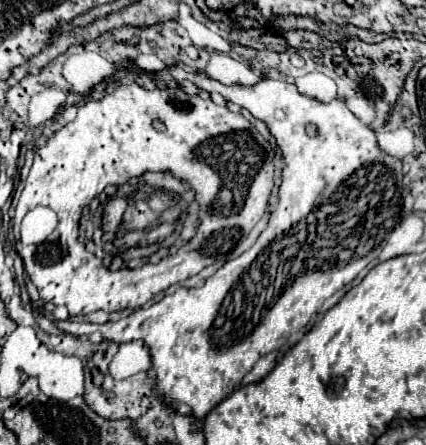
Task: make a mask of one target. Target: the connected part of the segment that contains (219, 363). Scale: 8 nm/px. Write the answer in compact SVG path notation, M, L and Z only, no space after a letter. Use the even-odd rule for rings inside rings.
M179 66L163 68L159 80L163 82L163 78L175 78L177 82L187 78L207 92L219 92L225 100L247 108L253 118L265 120L277 144L283 148L283 160L287 162L281 186L313 188L317 192L317 196L313 196L311 192L279 196L279 206L275 208L267 230L257 238L253 248L221 266L201 288L177 288L173 294L163 296L149 308L139 308L117 322L57 322L57 328L61 332L73 336L89 336L93 332L101 332L105 340L117 344L143 340L151 352L151 368L155 370L155 392L169 406L187 404L191 408L191 416L203 420L221 400L225 400L235 390L235 386L243 380L247 372L251 372L261 356L279 350L293 334L305 330L311 316L321 310L323 302L345 284L353 282L359 272L379 256L381 242L397 226L401 216L405 192L403 164L399 158L389 156L377 146L375 132L367 124L363 124L341 98L325 104L315 98L303 96L297 86L287 80L271 78L261 78L253 86L225 86L203 72L185 72ZM227 294L229 304L223 304Z

